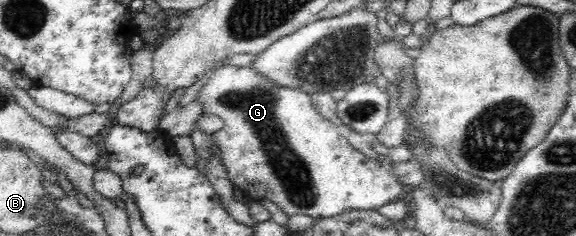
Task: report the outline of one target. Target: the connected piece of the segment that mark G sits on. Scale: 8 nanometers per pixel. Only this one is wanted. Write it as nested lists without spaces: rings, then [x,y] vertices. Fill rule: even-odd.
[[[220,64],[207,76],[194,101],[200,103],[203,112],[220,116],[224,121],[224,127],[211,134],[211,139],[218,147],[220,162],[226,167],[229,179],[252,201],[272,200],[289,216],[307,214],[323,219],[347,210],[377,209],[405,195],[401,181],[389,168],[348,143],[351,128],[324,118],[307,92],[276,85],[250,67]]]

